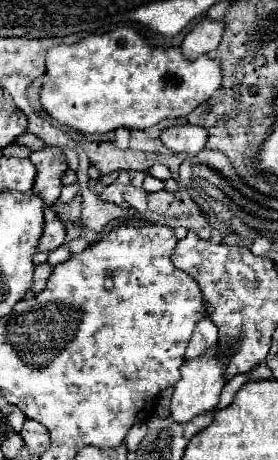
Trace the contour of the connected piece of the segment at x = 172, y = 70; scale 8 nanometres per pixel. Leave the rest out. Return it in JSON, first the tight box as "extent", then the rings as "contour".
{"extent":[40,25,222,133],"contour":[[[121,25],[109,33],[92,33],[74,43],[58,45],[46,53],[46,83],[40,93],[44,109],[62,125],[80,133],[108,133],[118,127],[148,129],[162,119],[186,117],[200,103],[208,101],[222,85],[222,69],[216,59],[202,55],[194,61],[182,55],[180,47],[152,47],[146,37],[129,25]]]}

